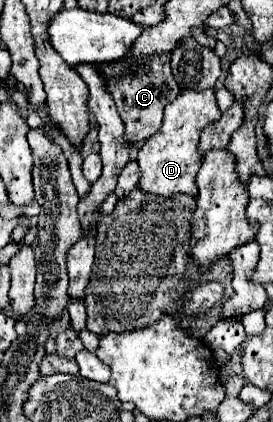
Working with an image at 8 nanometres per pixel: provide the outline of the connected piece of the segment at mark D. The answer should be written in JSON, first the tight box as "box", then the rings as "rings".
{"box":[136,90,220,198],"rings":[[[184,90],[178,94],[178,98],[166,106],[162,128],[148,138],[142,148],[138,148],[136,162],[140,166],[140,184],[138,188],[148,194],[172,198],[176,194],[198,194],[196,186],[196,174],[200,170],[202,158],[198,154],[198,140],[200,132],[210,126],[212,122],[218,122],[220,108],[216,104],[214,90]]]}

